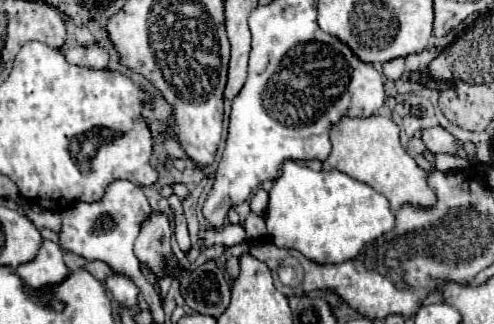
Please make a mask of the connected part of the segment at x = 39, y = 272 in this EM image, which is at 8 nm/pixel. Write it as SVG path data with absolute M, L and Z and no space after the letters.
M43 239L35 259L17 267L17 275L21 275L21 279L25 279L25 285L31 289L61 283L61 279L65 279L67 273L69 269L63 263L63 251L57 243L49 239Z

